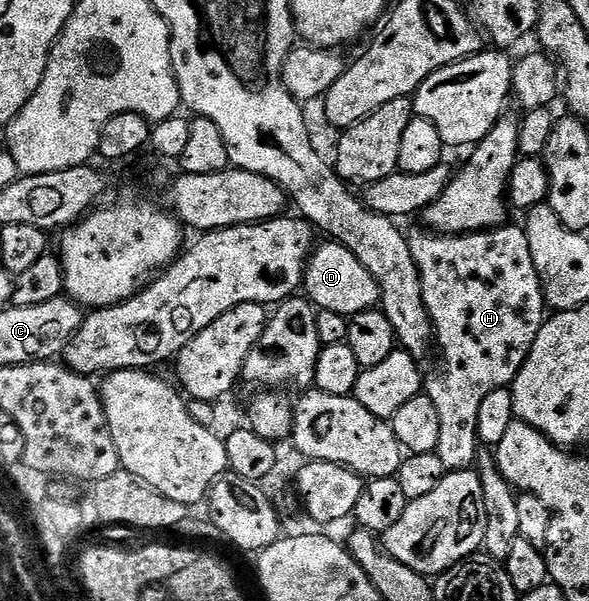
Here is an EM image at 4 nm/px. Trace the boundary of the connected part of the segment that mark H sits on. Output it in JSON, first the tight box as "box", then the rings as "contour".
{"box":[407,226,545,473],"contour":[[[511,226],[492,227],[489,231],[475,231],[471,235],[412,234],[407,240],[421,277],[425,309],[429,309],[431,324],[435,326],[437,351],[443,354],[443,375],[435,375],[432,379],[430,376],[425,383],[425,393],[433,401],[441,421],[435,454],[441,457],[441,465],[445,465],[449,473],[476,466],[481,450],[477,433],[481,401],[485,401],[489,393],[514,383],[545,322],[543,285],[533,263],[529,239],[522,226]]]}

